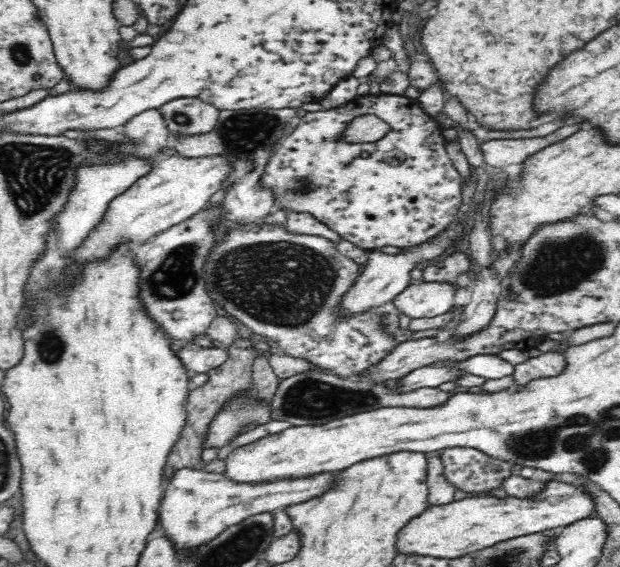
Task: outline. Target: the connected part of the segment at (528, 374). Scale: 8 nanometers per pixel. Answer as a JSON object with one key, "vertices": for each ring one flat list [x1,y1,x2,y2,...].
{"vertices":[[561,350,537,352,537,356,530,356,525,362,515,364,513,376,516,386,525,386,535,378,549,378,549,376,561,374,565,365,566,358]]}

